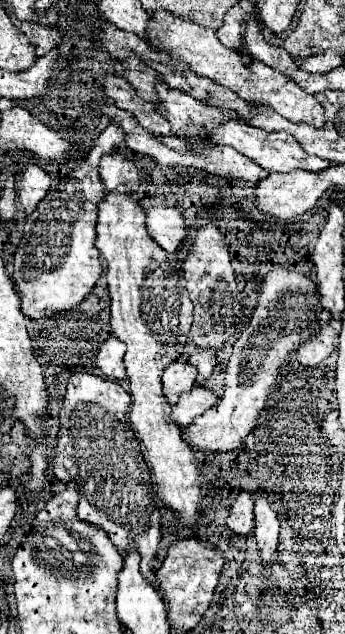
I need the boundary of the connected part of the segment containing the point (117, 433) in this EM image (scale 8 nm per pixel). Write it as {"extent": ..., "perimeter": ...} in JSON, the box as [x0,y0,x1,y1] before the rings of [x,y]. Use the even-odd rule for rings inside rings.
{"extent":[51,372,167,593],"perimeter":[[[75,372],[67,382],[67,394],[61,408],[63,414],[73,416],[61,416],[59,412],[57,444],[51,452],[53,474],[61,482],[77,482],[81,490],[81,520],[103,528],[123,556],[127,550],[135,548],[141,556],[141,574],[159,593],[151,562],[157,558],[167,512],[155,490],[151,490],[151,472],[125,414],[129,412],[129,404],[131,396],[117,382],[87,372]]]}

